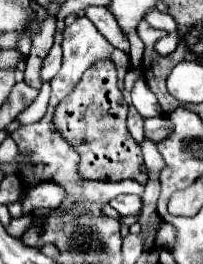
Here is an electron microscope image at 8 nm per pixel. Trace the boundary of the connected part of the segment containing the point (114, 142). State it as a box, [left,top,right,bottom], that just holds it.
[53,59,147,181]

